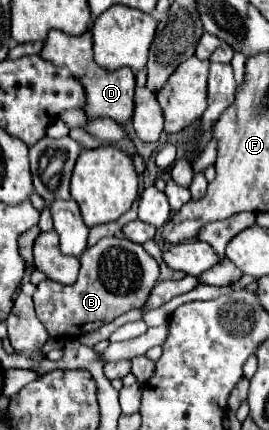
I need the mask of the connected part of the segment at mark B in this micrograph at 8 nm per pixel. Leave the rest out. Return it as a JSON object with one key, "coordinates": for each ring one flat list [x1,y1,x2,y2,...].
{"coordinates":[[109,236,83,252,79,278,73,286,63,286,53,280,43,280,37,286,33,294,35,314,53,338,75,338,81,336,85,328,95,326,97,330,123,312,143,306,157,282,157,276,159,264,143,250,141,244]]}

